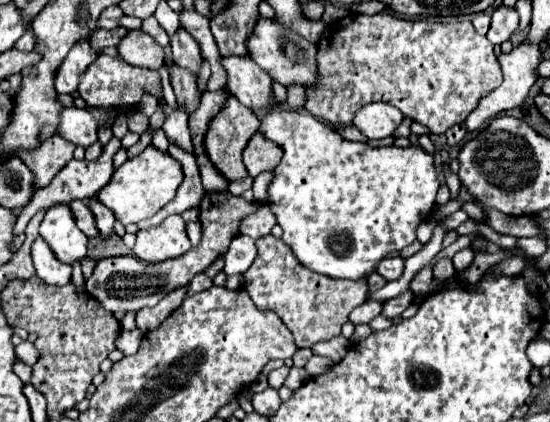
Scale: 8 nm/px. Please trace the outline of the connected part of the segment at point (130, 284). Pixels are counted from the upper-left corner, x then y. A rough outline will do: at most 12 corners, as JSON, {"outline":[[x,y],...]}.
{"outline":[[206,192],[202,240],[160,264],[104,258],[86,290],[108,312],[138,312],[186,288],[226,254],[258,202]]}

